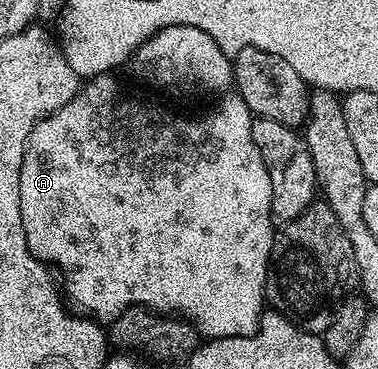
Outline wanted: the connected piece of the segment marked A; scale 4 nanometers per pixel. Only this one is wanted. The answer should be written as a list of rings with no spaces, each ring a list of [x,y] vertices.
[[[111,73],[91,76],[80,86],[73,101],[52,115],[45,116],[29,133],[19,178],[21,221],[29,249],[36,259],[57,272],[70,306],[100,325],[110,325],[130,307],[149,307],[164,315],[187,320],[199,330],[200,336],[208,340],[253,335],[259,327],[259,318],[265,314],[267,266],[271,263],[271,245],[277,235],[274,230],[271,232],[273,185],[269,181],[269,169],[265,161],[261,161],[257,145],[253,145],[253,116],[250,109],[240,95],[231,93],[223,97],[228,99],[221,100],[204,115],[174,115],[163,107],[150,107],[147,103],[138,103],[123,95],[115,77]]]

